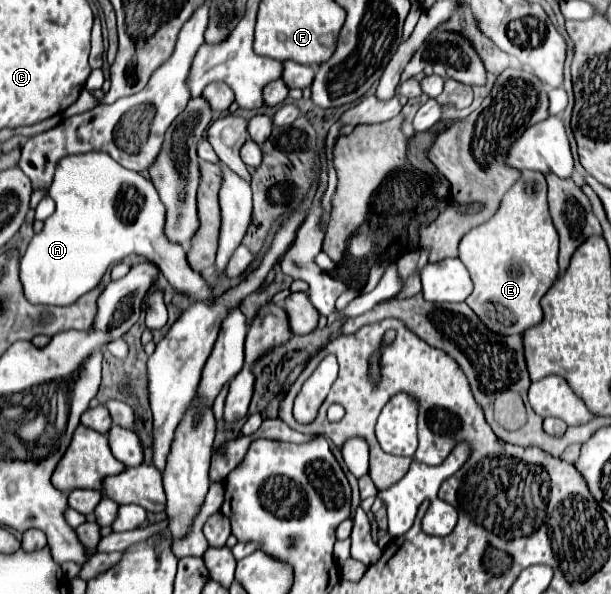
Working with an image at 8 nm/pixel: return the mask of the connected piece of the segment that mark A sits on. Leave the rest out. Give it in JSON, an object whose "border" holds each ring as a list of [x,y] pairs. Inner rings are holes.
{"border":[[[101,152],[65,156],[55,168],[49,196],[55,200],[55,212],[45,220],[43,230],[33,236],[27,252],[21,258],[21,282],[25,288],[25,298],[31,304],[69,306],[77,302],[83,294],[91,292],[101,282],[111,264],[117,264],[131,254],[155,262],[177,292],[183,292],[207,304],[209,300],[213,300],[207,282],[201,278],[199,272],[189,268],[185,248],[181,244],[171,244],[171,240],[165,236],[165,206],[161,204],[153,182],[143,178],[139,172],[123,168],[109,154]]]}

